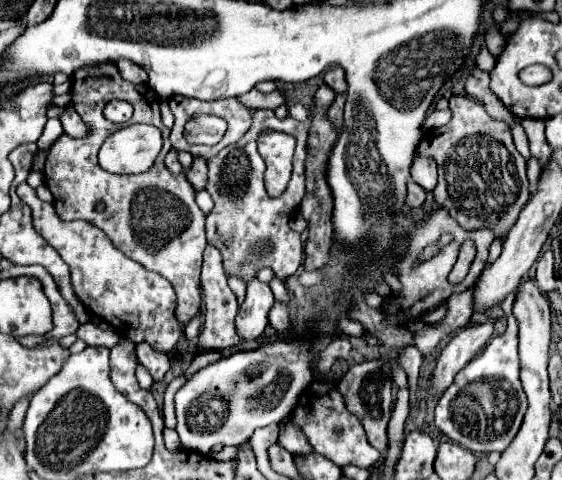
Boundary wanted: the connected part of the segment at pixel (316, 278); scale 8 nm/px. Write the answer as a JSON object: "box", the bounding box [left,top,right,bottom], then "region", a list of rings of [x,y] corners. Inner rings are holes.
{"box":[298,271,323,286],"region":[[[318,271],[302,272],[298,276],[299,282],[304,286],[318,285],[323,282],[323,276]]]}

